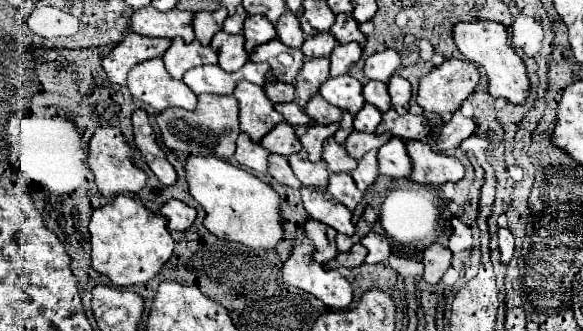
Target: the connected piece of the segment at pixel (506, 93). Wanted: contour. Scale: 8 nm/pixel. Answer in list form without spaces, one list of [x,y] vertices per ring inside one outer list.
[[[466,21],[456,23],[452,27],[452,39],[458,51],[472,63],[484,67],[488,75],[488,93],[492,97],[504,97],[510,103],[524,103],[528,95],[528,77],[526,67],[520,55],[516,55],[514,47],[508,43],[508,31],[502,23],[496,21]]]

